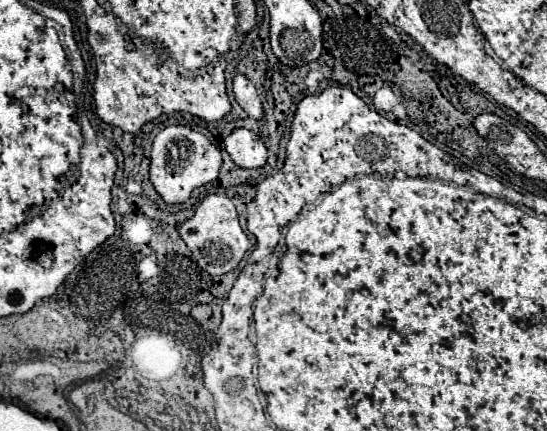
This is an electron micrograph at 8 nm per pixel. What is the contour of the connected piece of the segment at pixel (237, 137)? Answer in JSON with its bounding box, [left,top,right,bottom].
[224,129,266,169]

